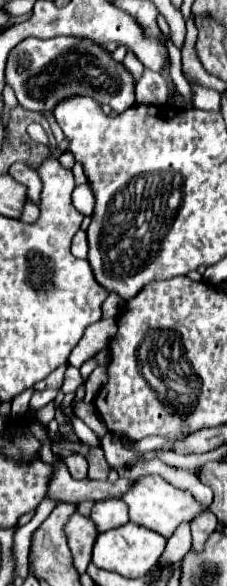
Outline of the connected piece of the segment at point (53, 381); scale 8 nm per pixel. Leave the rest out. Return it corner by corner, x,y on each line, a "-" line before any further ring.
63,363
59,365
49,377
45,377
43,381
37,381
33,385
33,391
43,391
43,389
61,389
63,385
63,375
65,375
65,369
69,367
69,363

